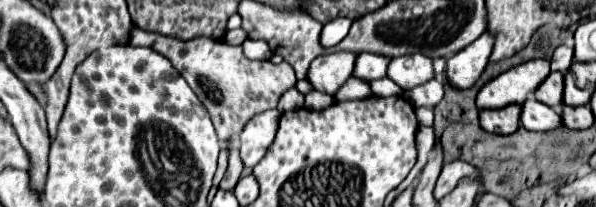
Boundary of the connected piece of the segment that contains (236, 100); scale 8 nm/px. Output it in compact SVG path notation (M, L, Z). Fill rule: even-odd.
M134 28L130 44L152 48L172 62L172 66L184 76L200 102L206 106L220 142L228 142L232 136L240 134L254 114L276 108L278 98L296 84L294 70L288 62L254 62L244 56L242 46L228 46L222 40L210 40L206 36L180 40Z

